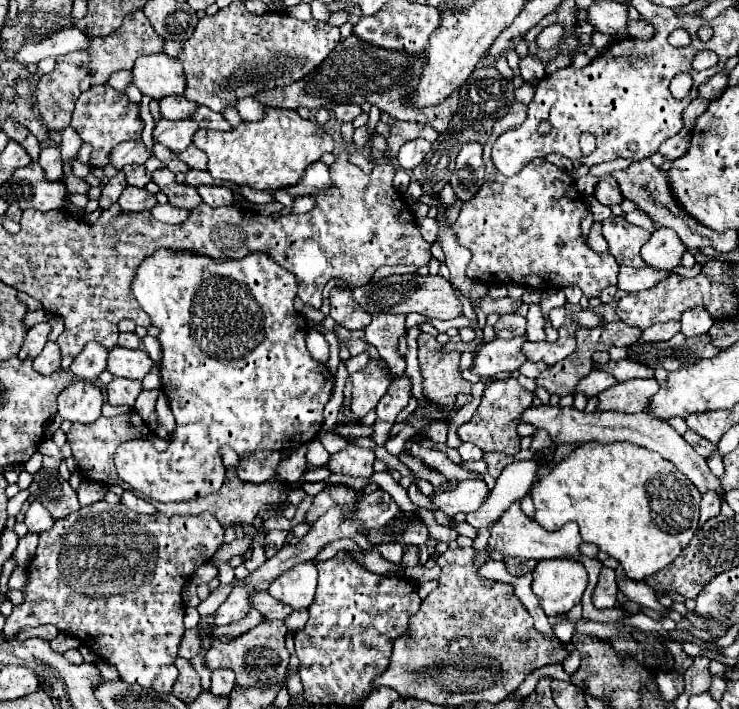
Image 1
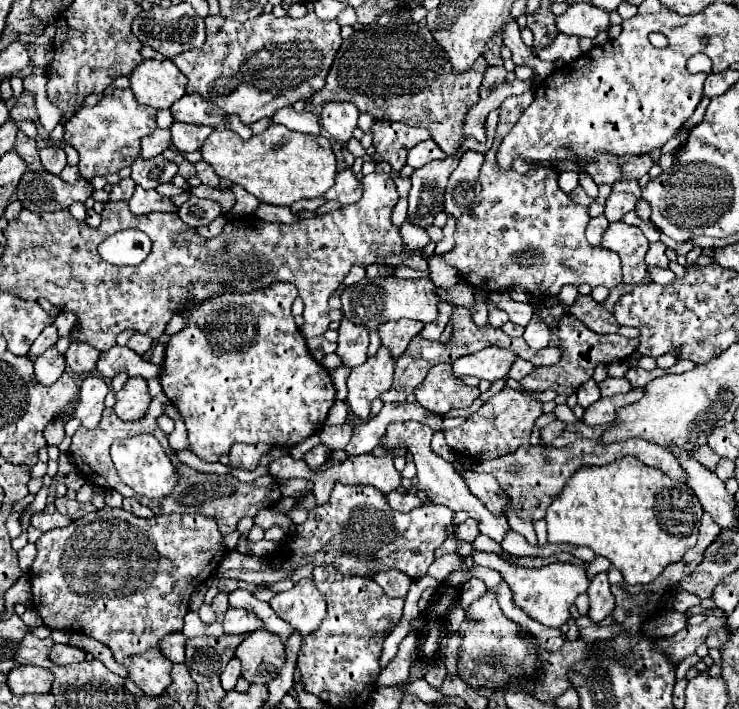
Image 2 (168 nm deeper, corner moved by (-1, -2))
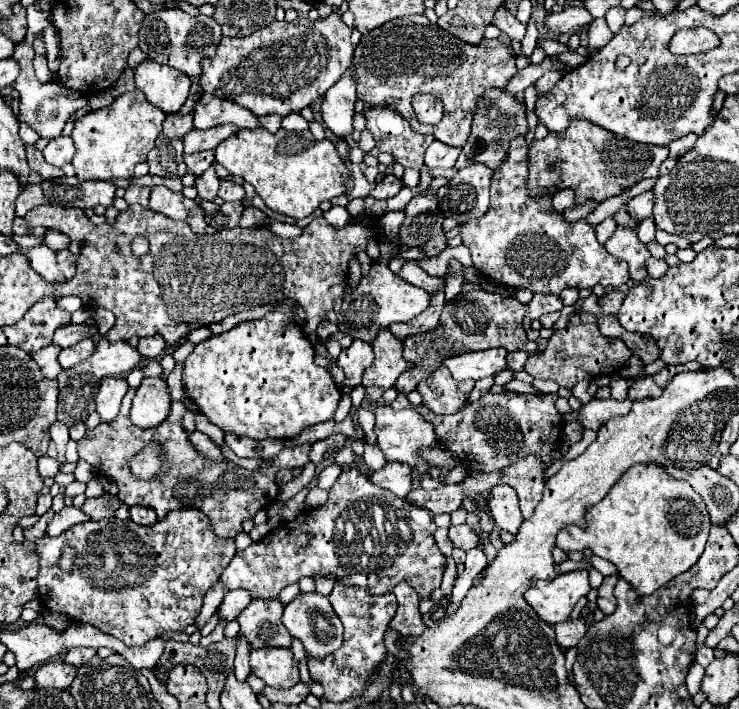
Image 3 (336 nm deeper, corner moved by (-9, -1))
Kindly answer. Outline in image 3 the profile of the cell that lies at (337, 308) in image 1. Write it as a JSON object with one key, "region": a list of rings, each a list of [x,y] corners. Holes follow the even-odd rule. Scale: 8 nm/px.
{"region":[[[354,339],[354,343],[350,347],[342,349],[342,353],[336,359],[338,367],[342,367],[342,371],[346,373],[346,381],[342,385],[342,391],[350,393],[352,387],[360,385],[362,373],[368,369],[368,365],[372,365],[372,361],[374,361],[372,345],[360,341],[360,339]]]}

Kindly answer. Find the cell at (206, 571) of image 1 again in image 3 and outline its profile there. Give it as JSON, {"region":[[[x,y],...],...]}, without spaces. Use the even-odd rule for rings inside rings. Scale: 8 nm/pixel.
{"region":[[[318,575],[314,577],[314,581],[316,585],[316,591],[318,591],[318,593],[324,596],[330,595],[335,583],[335,580],[333,578],[330,577],[326,578]]]}

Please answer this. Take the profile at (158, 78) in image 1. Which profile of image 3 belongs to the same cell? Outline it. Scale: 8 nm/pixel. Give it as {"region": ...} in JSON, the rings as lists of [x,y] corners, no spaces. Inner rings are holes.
{"region":[[[144,61],[134,69],[134,83],[146,99],[164,113],[178,111],[190,91],[190,77],[156,61]]]}

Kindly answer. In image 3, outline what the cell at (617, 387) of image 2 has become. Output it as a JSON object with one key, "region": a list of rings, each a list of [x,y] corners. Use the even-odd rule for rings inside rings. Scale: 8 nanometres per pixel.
{"region":[[[650,377],[636,379],[628,389],[628,399],[644,399],[644,397],[658,397],[662,393],[662,387],[658,387]]]}

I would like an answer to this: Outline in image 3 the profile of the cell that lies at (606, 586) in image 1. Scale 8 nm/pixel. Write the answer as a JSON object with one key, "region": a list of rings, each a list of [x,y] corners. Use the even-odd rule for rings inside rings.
{"region":[[[618,575],[604,577],[600,589],[598,589],[598,607],[604,615],[610,615],[616,609],[616,597],[614,597],[614,585],[618,581]]]}

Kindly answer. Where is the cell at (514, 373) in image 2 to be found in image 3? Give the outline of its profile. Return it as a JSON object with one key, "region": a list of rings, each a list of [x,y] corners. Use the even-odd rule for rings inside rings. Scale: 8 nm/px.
{"region":[[[526,351],[508,353],[508,367],[510,367],[510,371],[522,371],[526,359],[528,359],[528,353]]]}

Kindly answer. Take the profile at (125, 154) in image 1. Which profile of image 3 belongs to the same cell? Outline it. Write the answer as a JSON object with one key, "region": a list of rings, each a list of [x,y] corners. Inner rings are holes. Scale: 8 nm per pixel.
{"region":[[[192,113],[186,117],[180,115],[166,115],[164,121],[164,137],[168,139],[182,139],[192,129]]]}

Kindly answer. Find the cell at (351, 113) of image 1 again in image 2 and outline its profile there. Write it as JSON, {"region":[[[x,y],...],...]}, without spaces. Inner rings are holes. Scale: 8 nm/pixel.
{"region":[[[328,102],[322,108],[320,124],[330,134],[332,140],[344,144],[352,138],[352,132],[358,124],[358,110],[352,102]]]}

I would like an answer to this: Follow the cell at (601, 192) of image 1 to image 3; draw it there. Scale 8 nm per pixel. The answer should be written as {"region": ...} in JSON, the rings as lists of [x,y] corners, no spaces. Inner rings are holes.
{"region":[[[648,191],[648,193],[642,193],[642,195],[636,195],[634,199],[628,201],[626,209],[628,209],[628,215],[640,223],[648,217],[652,217],[652,205],[654,205],[654,193]]]}

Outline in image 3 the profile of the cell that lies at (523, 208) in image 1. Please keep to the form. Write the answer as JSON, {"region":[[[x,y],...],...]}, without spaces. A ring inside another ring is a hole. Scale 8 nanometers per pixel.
{"region":[[[524,135],[510,141],[510,149],[490,185],[490,209],[482,217],[460,225],[462,243],[470,249],[474,267],[492,283],[512,291],[526,287],[532,293],[560,295],[566,287],[620,287],[630,281],[628,265],[606,253],[596,241],[594,225],[586,219],[566,221],[552,209],[554,193],[530,197],[528,193],[528,145]]]}

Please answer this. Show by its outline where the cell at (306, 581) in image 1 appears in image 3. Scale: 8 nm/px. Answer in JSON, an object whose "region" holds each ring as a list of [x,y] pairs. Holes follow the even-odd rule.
{"region":[[[318,591],[312,593],[300,593],[294,601],[290,601],[284,607],[284,615],[282,615],[282,623],[286,625],[286,629],[290,631],[292,637],[298,637],[304,645],[304,649],[312,655],[312,657],[326,657],[328,653],[336,651],[342,645],[342,621],[338,619],[338,615],[334,613],[328,597],[320,595]]]}

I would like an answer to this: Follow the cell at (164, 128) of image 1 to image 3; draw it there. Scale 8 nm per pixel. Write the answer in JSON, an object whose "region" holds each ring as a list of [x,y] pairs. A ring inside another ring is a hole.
{"region":[[[216,125],[210,129],[192,129],[186,133],[184,141],[184,153],[200,153],[208,149],[216,149],[218,143],[228,139],[238,131],[236,125]]]}

